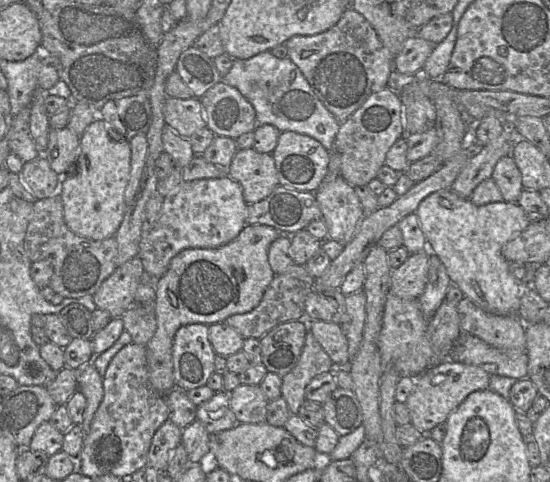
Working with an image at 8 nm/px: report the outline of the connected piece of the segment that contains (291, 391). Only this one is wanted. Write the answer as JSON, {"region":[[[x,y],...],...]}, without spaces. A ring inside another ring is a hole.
{"region":[[[307,331],[305,344],[295,367],[282,377],[281,397],[287,403],[291,414],[298,414],[306,400],[305,388],[321,374],[332,372],[334,364],[311,331]]]}

